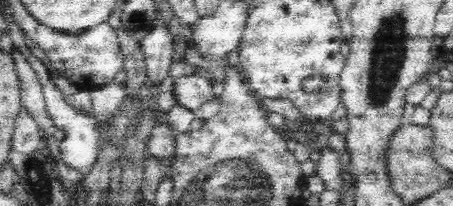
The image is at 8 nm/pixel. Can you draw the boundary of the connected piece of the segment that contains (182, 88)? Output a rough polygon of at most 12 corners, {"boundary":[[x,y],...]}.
{"boundary":[[205,75],[173,79],[176,103],[193,113],[214,98]]}

